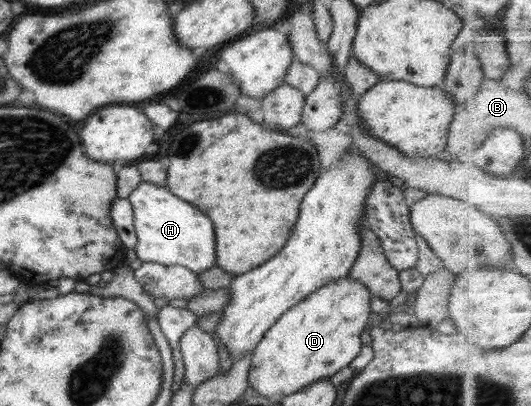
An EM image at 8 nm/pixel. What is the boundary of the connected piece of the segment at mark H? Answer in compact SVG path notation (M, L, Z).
M144 181L136 186L127 199L133 206L137 258L165 265L182 265L198 274L216 265L214 226L206 214L174 196L167 187Z

